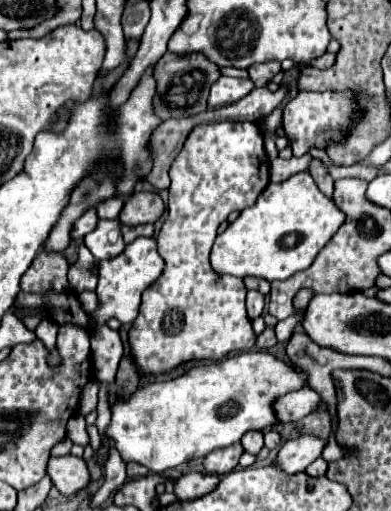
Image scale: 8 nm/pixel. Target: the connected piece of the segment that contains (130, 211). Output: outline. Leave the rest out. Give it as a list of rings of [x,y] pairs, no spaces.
[[[140,191],[134,193],[132,197],[126,199],[120,221],[124,225],[144,225],[144,223],[154,223],[162,213],[164,213],[164,201],[158,193],[154,191]]]

